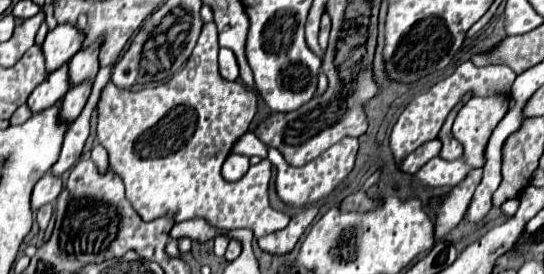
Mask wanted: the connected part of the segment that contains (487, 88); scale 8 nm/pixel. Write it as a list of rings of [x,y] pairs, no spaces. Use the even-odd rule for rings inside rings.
[[[471,61],[459,65],[459,69],[455,69],[453,75],[449,75],[447,79],[439,81],[437,85],[433,85],[427,93],[415,97],[399,115],[399,121],[393,127],[391,133],[391,149],[395,155],[395,161],[405,159],[405,155],[413,153],[419,145],[431,141],[437,137],[443,121],[447,119],[449,111],[461,101],[461,97],[467,91],[473,91],[473,95],[499,95],[499,93],[509,93],[511,85],[513,85],[515,73],[507,67],[507,65],[487,65],[487,67],[475,67]]]

